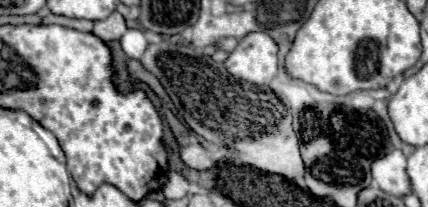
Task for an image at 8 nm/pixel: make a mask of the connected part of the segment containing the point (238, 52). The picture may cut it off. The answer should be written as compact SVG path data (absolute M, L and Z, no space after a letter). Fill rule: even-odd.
M252 32L238 42L224 66L240 80L266 86L278 72L278 46L266 32Z

